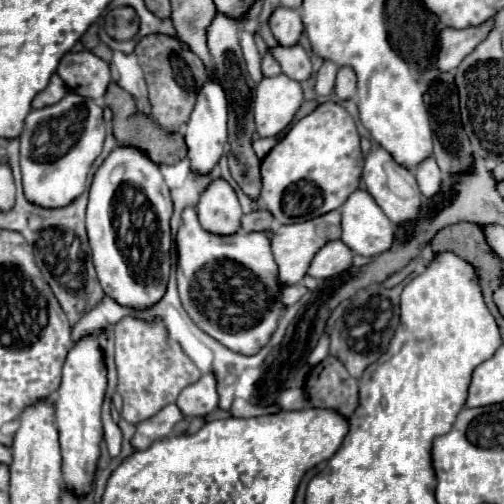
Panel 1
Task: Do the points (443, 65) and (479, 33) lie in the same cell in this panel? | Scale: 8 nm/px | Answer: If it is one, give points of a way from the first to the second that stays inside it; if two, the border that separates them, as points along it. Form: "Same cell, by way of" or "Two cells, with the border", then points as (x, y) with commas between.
Same cell, by way of (461, 49)

